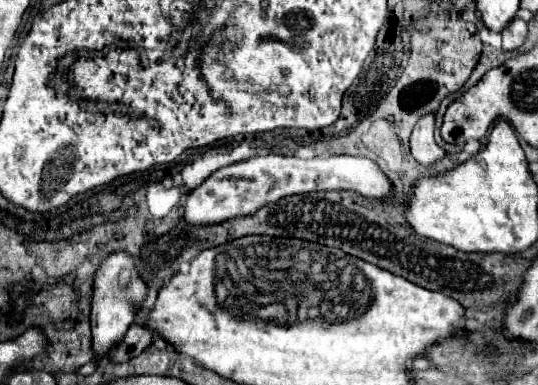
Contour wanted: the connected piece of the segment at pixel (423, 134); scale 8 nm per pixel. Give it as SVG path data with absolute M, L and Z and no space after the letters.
M425 114L411 132L411 154L423 166L431 166L445 156L445 150L439 148L437 142L433 140L433 128L435 128L435 116Z

